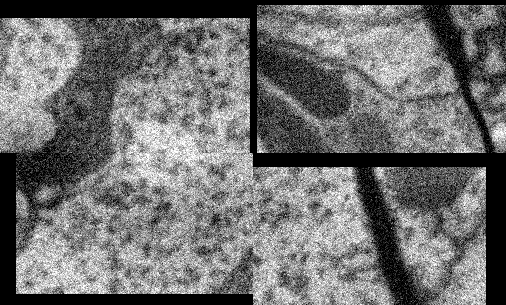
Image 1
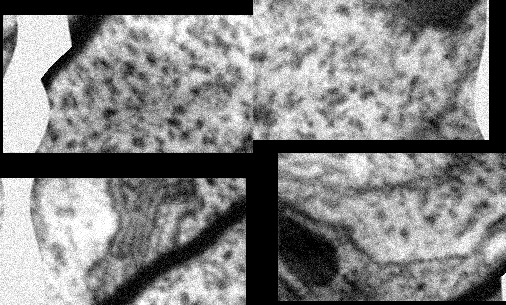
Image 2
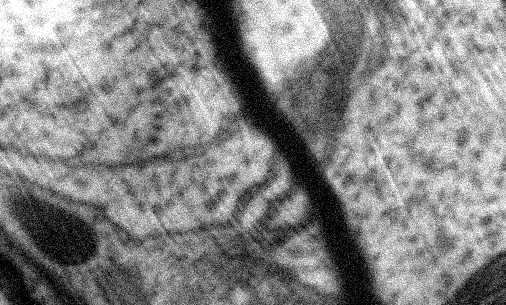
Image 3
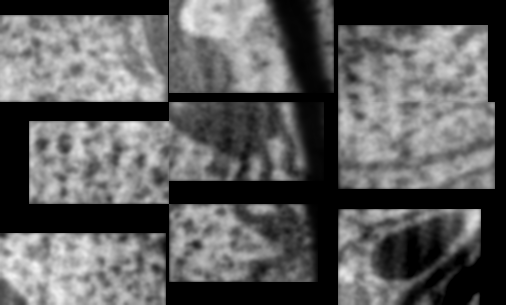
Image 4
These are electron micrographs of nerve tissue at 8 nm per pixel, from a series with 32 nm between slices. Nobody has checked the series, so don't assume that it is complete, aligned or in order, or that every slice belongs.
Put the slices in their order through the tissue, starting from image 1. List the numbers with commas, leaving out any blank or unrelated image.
1, 2, 3, 4

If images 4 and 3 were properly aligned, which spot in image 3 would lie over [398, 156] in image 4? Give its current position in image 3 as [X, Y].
[89, 155]

